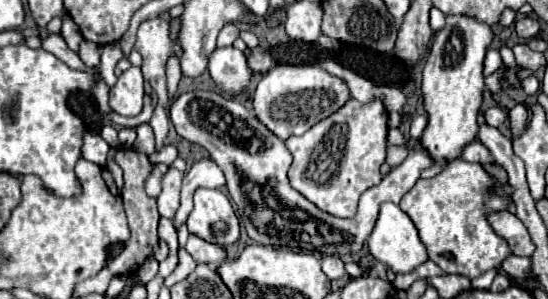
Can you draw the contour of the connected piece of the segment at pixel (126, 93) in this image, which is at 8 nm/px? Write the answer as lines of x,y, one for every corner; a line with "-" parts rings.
139,66
123,72
109,90
109,106
121,116
137,116
143,108
143,74

